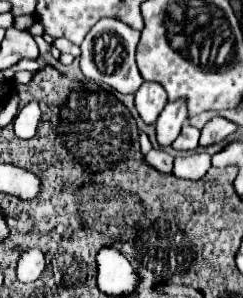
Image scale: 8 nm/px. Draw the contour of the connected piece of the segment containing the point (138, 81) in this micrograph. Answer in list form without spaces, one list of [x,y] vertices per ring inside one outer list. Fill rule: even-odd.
[[[100,19],[82,41],[82,55],[80,55],[80,69],[82,73],[96,81],[114,87],[120,93],[136,93],[138,87],[144,83],[136,65],[136,45],[140,33],[132,31],[118,19]]]

